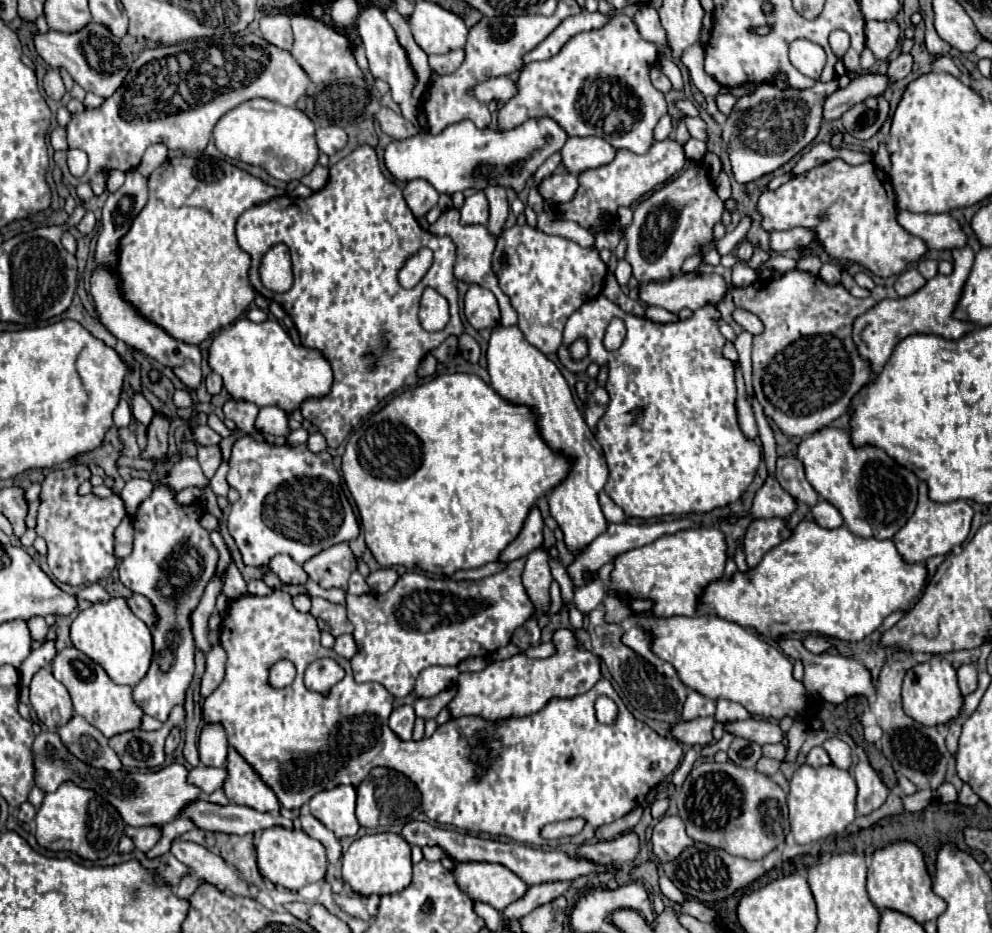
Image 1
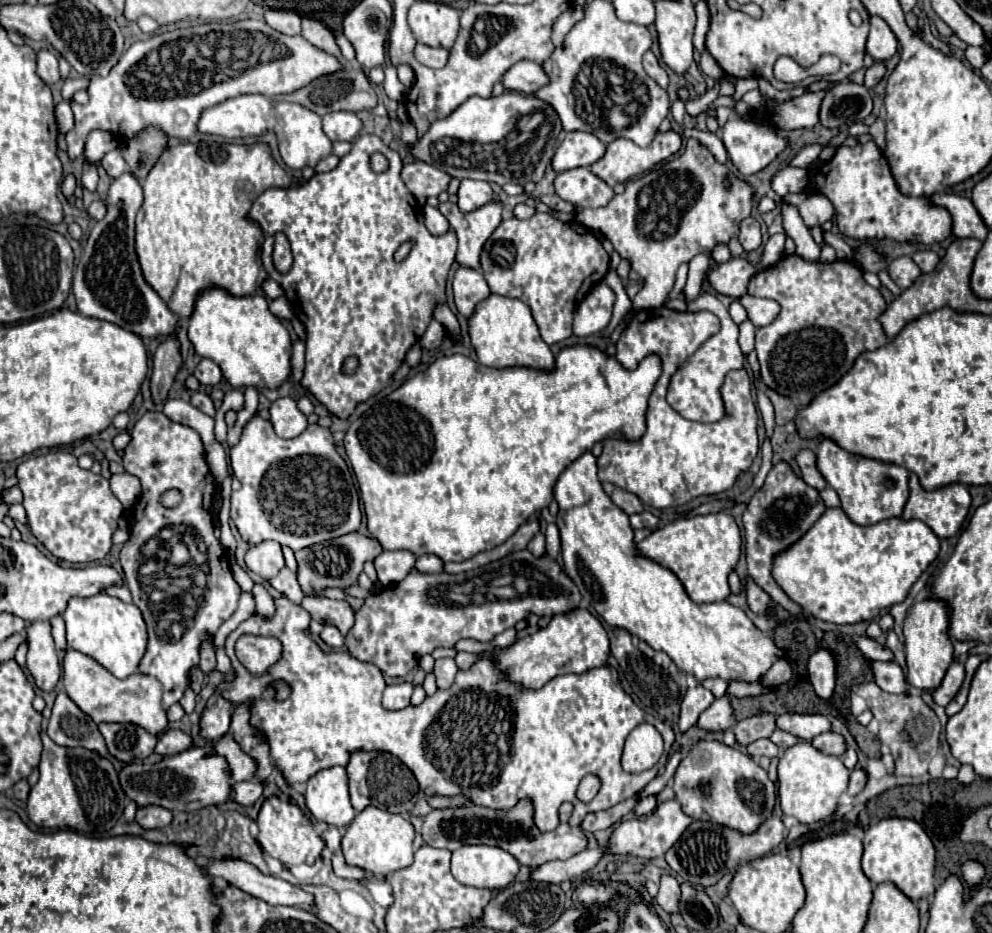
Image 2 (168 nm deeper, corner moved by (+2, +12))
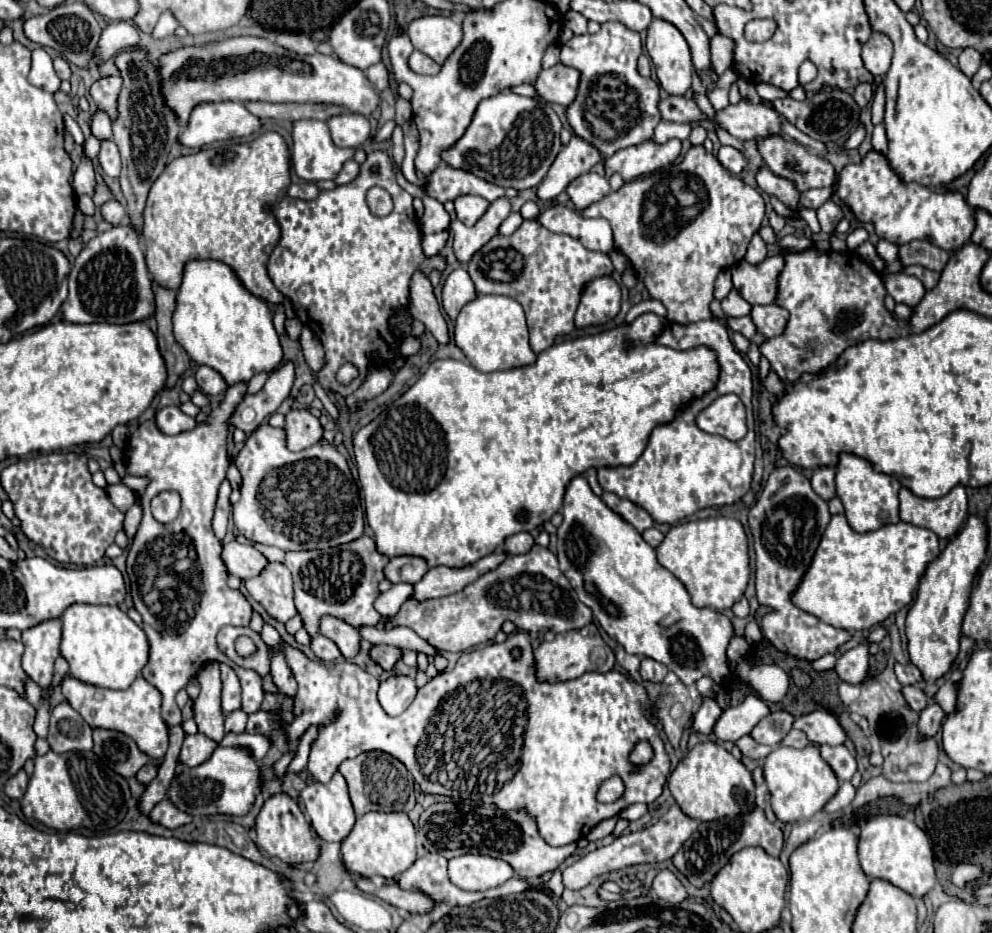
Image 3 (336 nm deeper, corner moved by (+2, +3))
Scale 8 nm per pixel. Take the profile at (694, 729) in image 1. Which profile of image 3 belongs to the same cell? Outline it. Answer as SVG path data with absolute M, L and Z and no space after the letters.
M748 696L740 706L730 706L722 712L722 718L718 718L714 724L714 734L720 740L736 742L738 738L746 736L768 712L770 710L764 700L758 696Z

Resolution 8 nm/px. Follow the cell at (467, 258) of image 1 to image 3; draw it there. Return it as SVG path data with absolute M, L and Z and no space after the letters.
M498 198L490 204L486 214L472 228L464 226L460 220L452 220L450 230L454 236L454 254L458 262L466 264L490 238L494 238L508 214L510 214L510 200Z

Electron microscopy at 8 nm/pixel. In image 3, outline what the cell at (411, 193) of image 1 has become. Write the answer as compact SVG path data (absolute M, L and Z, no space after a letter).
M440 164L434 172L426 176L422 190L428 196L436 198L438 202L456 200L462 194L476 194L476 196L486 198L488 202L494 202L504 196L504 188L484 182L466 170L450 168L446 164Z

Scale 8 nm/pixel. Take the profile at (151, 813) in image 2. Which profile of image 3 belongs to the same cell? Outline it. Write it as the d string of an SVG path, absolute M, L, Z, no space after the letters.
M162 800L162 802L158 802L158 804L152 808L150 820L152 820L154 824L160 824L160 826L164 826L164 828L174 830L174 828L180 828L180 826L192 822L192 816L180 812L180 810L174 808L168 800Z

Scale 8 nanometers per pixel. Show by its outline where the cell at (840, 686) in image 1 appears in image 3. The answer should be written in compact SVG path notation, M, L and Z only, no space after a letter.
M908 684L908 686L902 686L902 696L906 698L908 706L916 712L924 710L926 708L926 694L922 692L922 688L918 684Z

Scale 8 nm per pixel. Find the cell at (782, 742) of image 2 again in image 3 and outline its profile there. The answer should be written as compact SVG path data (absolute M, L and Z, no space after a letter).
M790 730L790 734L786 734L786 738L784 738L780 744L782 744L782 746L792 746L792 748L804 748L804 746L808 746L810 742L808 742L808 738L806 738L804 732L800 732L800 730Z

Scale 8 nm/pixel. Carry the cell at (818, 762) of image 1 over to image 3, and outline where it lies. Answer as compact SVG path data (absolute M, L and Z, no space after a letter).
M820 746L822 758L830 764L838 780L850 780L856 772L856 758L848 752L846 746Z

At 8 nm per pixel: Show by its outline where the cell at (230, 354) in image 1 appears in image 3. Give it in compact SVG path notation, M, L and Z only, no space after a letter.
M194 260L184 268L184 280L176 294L178 306L172 316L174 338L188 352L196 364L210 366L222 374L228 386L238 382L248 382L258 372L272 372L282 364L282 346L280 338L272 326L272 312L262 298L252 296L230 266L216 260Z

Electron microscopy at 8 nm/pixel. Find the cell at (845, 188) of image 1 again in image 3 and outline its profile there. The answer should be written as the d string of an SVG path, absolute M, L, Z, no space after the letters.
M870 150L860 164L848 164L836 178L834 194L852 210L858 224L874 224L878 238L892 244L928 240L930 244L954 252L970 240L974 230L974 208L958 192L932 192L920 184L902 182L890 168L884 154Z

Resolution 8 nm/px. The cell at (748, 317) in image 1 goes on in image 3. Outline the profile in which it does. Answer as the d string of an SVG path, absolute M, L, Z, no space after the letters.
M766 304L766 306L752 306L752 322L758 328L758 334L764 338L774 338L784 332L786 322L788 322L788 310L776 304Z

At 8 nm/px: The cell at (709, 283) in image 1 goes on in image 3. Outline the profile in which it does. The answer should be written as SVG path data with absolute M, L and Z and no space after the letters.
M772 256L760 264L748 264L746 260L734 264L732 270L732 284L734 290L748 302L748 304L772 304L776 298L776 278L784 268L784 258Z

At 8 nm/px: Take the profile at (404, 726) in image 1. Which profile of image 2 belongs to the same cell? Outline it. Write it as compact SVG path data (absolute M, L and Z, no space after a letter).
M402 681L402 683L394 683L388 685L384 689L384 697L382 697L382 707L390 709L390 711L398 711L410 705L410 697L412 697L412 683L410 681Z

